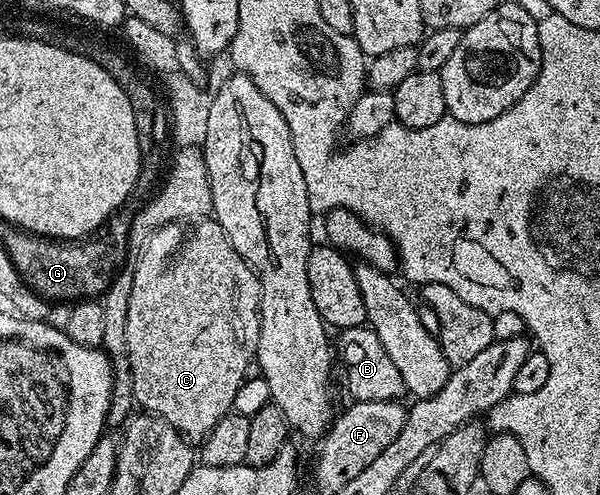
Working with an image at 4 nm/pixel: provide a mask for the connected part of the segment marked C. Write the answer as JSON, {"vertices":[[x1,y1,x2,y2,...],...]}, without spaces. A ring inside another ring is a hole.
{"vertices":[[204,217,192,227,195,228,184,243,184,228,170,223,154,231,138,248,127,314,127,369,131,372,133,397,146,414,173,425,188,441,202,441,213,425,232,410,234,397,248,378,246,369,256,362,259,277,233,249,225,229,215,218]]}

